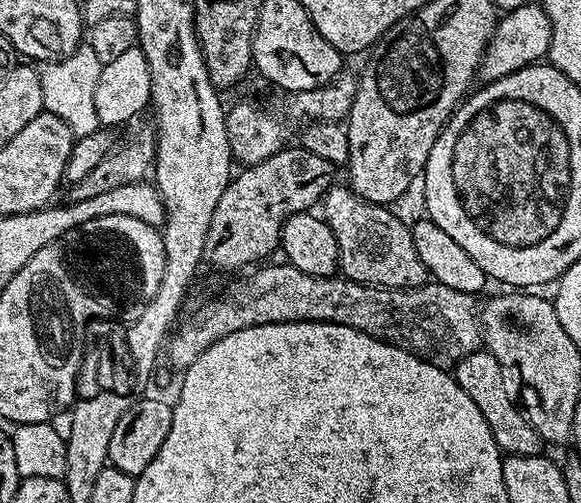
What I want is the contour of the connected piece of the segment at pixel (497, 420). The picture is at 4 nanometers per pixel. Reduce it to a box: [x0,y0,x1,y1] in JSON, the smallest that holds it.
[453,349,541,455]

